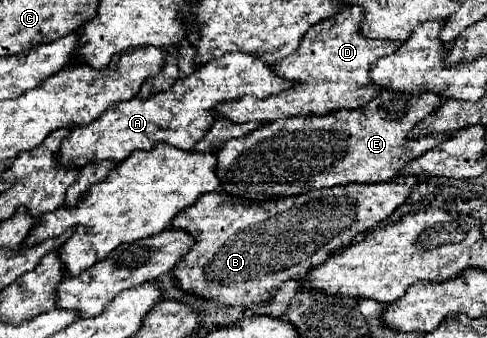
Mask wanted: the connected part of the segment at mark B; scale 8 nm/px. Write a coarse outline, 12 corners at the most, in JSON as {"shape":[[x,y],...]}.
{"shape":[[419,177],[227,201],[171,223],[181,289],[261,305],[389,217]]}

